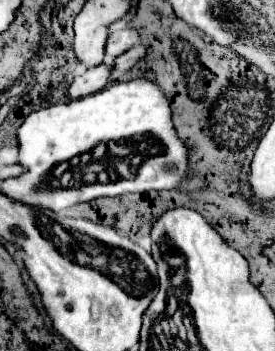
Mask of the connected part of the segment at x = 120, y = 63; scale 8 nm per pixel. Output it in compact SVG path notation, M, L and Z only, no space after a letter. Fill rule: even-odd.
M135 45L127 53L115 59L115 77L113 79L123 79L123 73L127 73L139 59L143 59L147 53L145 45Z

